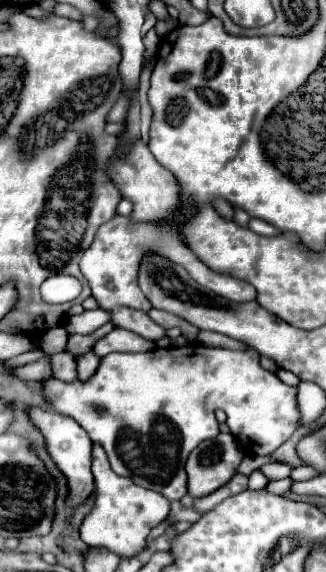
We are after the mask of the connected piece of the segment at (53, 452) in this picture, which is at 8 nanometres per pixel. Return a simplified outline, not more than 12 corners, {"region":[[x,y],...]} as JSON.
{"region":[[44,406],[26,414],[68,480],[66,506],[96,488],[92,440],[74,418]]}

